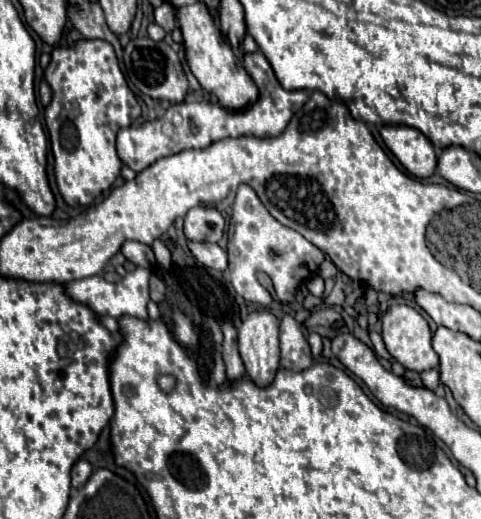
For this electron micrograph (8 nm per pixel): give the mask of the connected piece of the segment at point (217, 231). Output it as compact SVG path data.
M192 208L184 218L184 236L190 242L216 244L224 234L224 218L218 210Z

